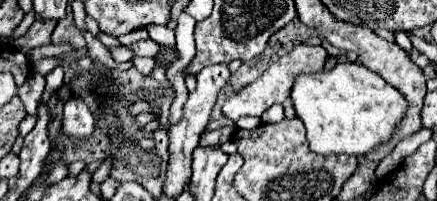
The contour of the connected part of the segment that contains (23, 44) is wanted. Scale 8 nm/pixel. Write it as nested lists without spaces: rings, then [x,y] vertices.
[[[36,19],[36,21],[32,23],[32,27],[28,29],[28,33],[16,41],[16,47],[26,53],[26,51],[32,49],[32,47],[48,45],[48,43],[50,43],[48,39],[50,39],[54,27],[56,27],[56,21],[54,21],[54,19],[46,19],[46,21],[44,21],[44,19]]]

